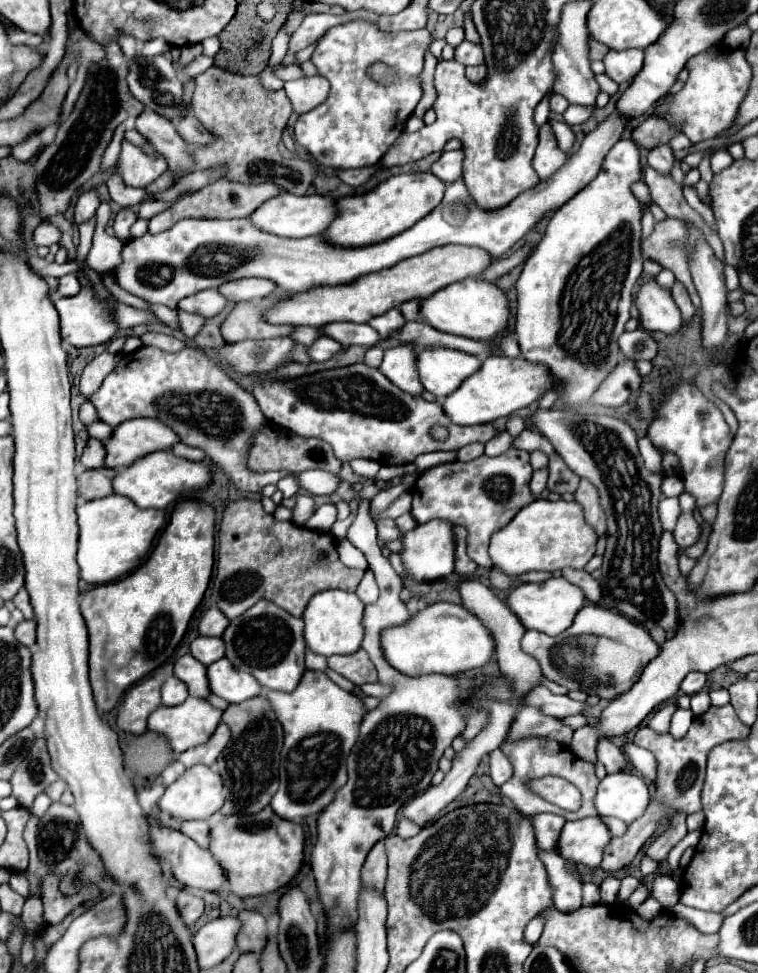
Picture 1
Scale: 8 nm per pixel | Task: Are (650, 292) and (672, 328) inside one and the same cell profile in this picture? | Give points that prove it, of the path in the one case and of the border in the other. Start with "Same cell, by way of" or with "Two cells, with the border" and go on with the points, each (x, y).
Same cell, by way of (672, 314)

